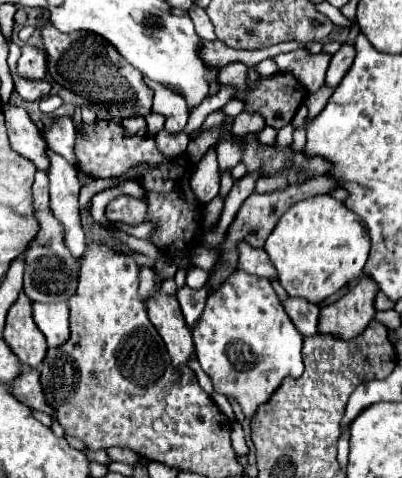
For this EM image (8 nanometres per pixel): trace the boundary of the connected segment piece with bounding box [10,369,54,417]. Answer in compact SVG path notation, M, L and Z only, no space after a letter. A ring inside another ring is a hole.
M36 369L24 371L12 385L10 391L16 399L20 399L24 405L36 411L44 411L54 417L54 411L50 411L50 405L46 403L46 395L40 387L40 373Z

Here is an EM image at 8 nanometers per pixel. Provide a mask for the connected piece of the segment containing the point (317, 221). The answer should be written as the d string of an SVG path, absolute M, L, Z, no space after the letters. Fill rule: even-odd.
M316 195L306 201L294 203L286 215L278 221L278 227L270 233L266 239L264 251L270 255L272 265L278 271L278 281L288 291L290 297L304 297L310 303L320 303L324 297L336 293L344 285L348 285L352 279L356 279L368 259L371 242L362 221L358 215L354 215L342 201L336 201L332 195Z

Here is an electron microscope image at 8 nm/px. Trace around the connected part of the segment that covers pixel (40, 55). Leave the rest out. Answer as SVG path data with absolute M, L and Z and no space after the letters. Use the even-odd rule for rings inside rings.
M22 47L18 59L18 75L24 79L44 79L46 77L46 53L38 47Z

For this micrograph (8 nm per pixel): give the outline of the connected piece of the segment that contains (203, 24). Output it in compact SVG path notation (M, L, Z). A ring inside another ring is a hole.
M193 4L189 9L189 15L194 23L196 33L198 33L202 39L216 39L214 26L212 25L208 15L206 15L205 9Z

